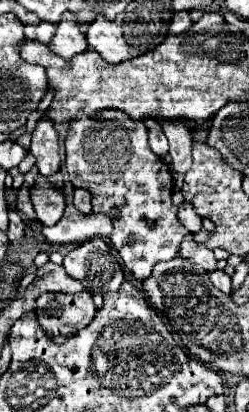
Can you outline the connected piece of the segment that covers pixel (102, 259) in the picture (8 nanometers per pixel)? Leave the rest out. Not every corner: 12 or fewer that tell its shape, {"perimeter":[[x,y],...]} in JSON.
{"perimeter":[[101,237],[65,255],[63,267],[91,293],[117,291],[121,265]]}

